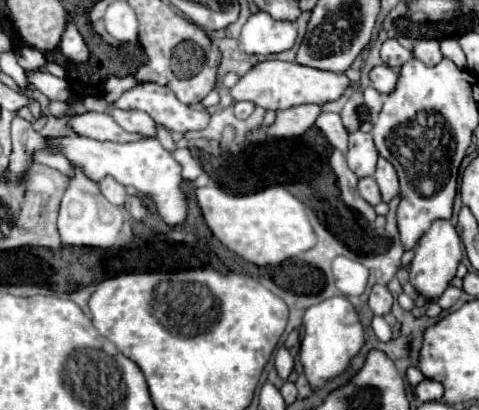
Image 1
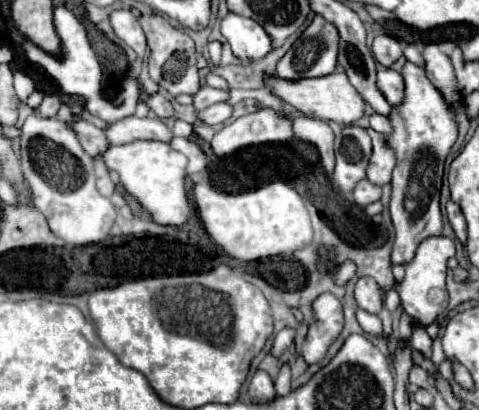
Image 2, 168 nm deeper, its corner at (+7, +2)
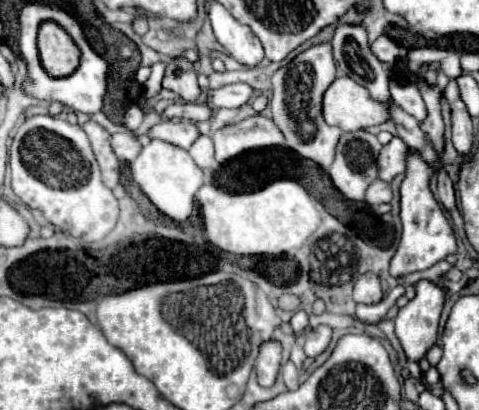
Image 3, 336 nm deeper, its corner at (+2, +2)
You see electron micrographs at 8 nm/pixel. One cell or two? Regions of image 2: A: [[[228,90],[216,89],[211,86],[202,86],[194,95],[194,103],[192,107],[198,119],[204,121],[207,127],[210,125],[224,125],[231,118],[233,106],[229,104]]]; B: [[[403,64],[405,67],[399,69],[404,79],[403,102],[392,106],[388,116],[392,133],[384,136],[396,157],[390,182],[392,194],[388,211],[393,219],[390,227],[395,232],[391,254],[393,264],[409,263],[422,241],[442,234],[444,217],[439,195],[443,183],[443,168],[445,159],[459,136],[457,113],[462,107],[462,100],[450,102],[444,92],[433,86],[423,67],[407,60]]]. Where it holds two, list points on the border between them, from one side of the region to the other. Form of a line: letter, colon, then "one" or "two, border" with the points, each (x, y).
A: two, border (226, 102), (215, 102), (196, 114)
B: one

